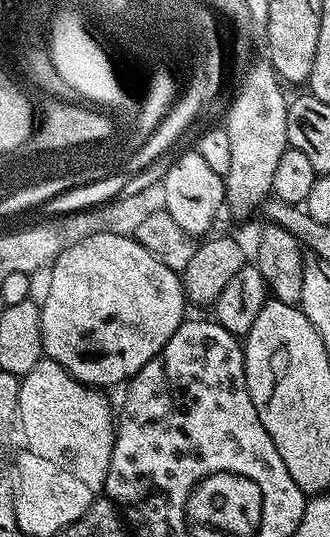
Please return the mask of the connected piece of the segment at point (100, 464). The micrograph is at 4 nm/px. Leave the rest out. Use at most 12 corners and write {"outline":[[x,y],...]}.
{"outline":[[51,360],[20,378],[27,453],[104,488],[114,410]]}

